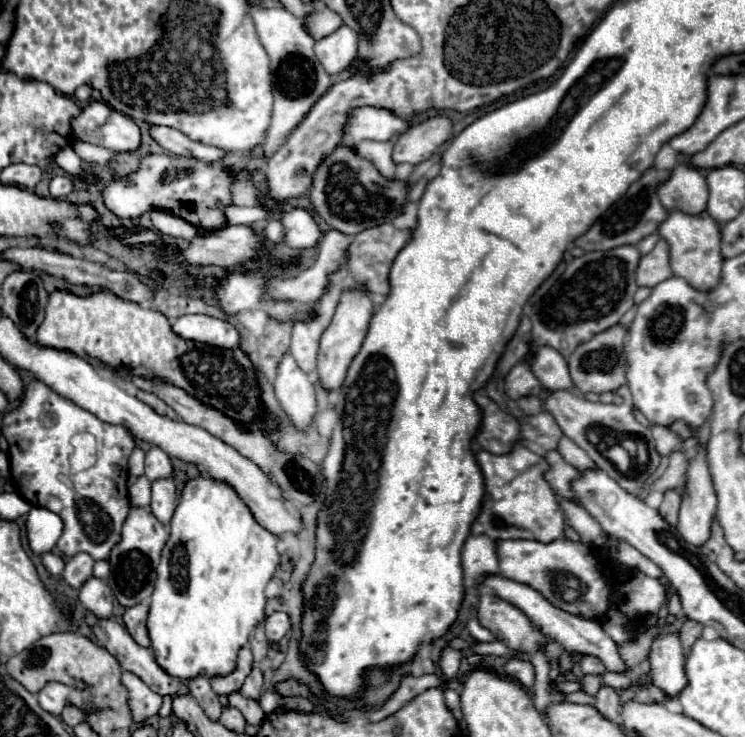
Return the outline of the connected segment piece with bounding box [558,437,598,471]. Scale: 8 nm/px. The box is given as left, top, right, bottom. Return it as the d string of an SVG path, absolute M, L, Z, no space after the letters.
M562 437L560 439L560 445L558 445L558 453L570 463L570 465L574 465L574 467L578 467L580 471L584 469L598 469L596 467L596 463L588 457L588 453L584 451L584 449L580 449L574 441L570 441L568 437Z

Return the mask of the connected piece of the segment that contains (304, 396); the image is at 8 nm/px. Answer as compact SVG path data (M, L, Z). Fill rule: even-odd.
M286 353L278 365L274 391L292 427L300 433L308 433L316 413L316 393L310 375L296 365L290 353Z

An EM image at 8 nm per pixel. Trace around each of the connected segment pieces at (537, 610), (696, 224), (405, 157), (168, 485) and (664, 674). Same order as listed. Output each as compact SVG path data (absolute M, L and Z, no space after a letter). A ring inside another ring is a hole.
M490 575L490 577L484 581L484 585L490 587L492 591L496 591L496 595L502 597L504 601L516 605L524 615L528 615L528 619L530 619L534 625L538 625L538 627L542 629L542 633L546 633L548 637L556 639L566 651L596 655L596 657L604 663L606 671L614 671L614 673L626 673L626 671L628 671L624 659L622 659L620 653L618 653L618 645L614 643L614 639L610 639L610 637L606 635L606 631L602 629L602 625L600 625L598 621L590 621L590 619L584 619L584 617L566 613L566 611L550 605L536 589L530 589L528 585L522 585L522 583L504 579L502 575Z
M672 211L668 219L660 225L658 233L670 245L670 267L676 277L682 277L696 291L712 291L722 277L724 257L720 253L720 227L708 215L686 215L682 211Z
M434 115L430 119L420 121L418 125L410 125L408 131L402 133L402 137L394 145L392 159L396 163L414 163L414 165L422 163L422 161L430 159L434 155L434 151L438 151L450 137L452 137L452 119L446 115Z
M172 479L152 481L150 509L158 517L158 521L162 521L162 523L170 521L170 517L176 509L176 485L174 485Z
M660 633L650 649L652 683L658 685L668 697L676 697L686 685L684 653L676 633Z

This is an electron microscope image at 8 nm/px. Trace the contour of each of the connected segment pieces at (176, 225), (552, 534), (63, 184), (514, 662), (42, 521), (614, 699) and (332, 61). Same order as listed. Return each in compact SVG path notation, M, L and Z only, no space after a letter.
M154 209L150 213L152 217L152 223L156 229L160 229L162 233L168 233L172 237L178 237L178 239L184 239L184 241L192 241L196 237L208 237L210 231L206 229L200 229L196 225L190 225L188 221L176 217L176 215L170 215L168 211L160 211L160 209Z
M516 445L508 455L492 455L486 451L476 453L476 461L482 469L486 493L482 511L472 525L472 535L488 535L492 541L504 539L532 539L552 543L564 537L568 521L554 495L550 483L544 479L550 469L542 455L532 453L524 445Z
M58 175L50 181L50 195L52 197L66 197L73 190L73 178L69 175Z
M512 657L512 659L508 659L508 663L504 665L504 671L506 671L512 679L516 679L518 683L522 683L526 689L532 689L532 685L534 685L534 665L532 665L530 661Z
M32 507L26 521L26 533L30 541L30 549L36 555L48 553L54 549L56 541L60 539L64 523L60 515L48 511L46 507Z
M600 687L596 693L596 705L594 705L604 717L610 717L612 721L618 721L618 707L620 707L620 695L612 687Z
M342 25L334 33L318 39L314 43L314 53L328 75L338 75L354 61L356 47L358 35L350 27Z

